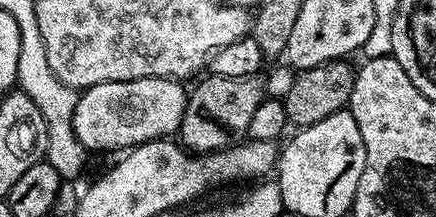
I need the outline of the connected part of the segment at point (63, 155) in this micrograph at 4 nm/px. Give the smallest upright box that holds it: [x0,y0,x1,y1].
[16,47,86,181]

